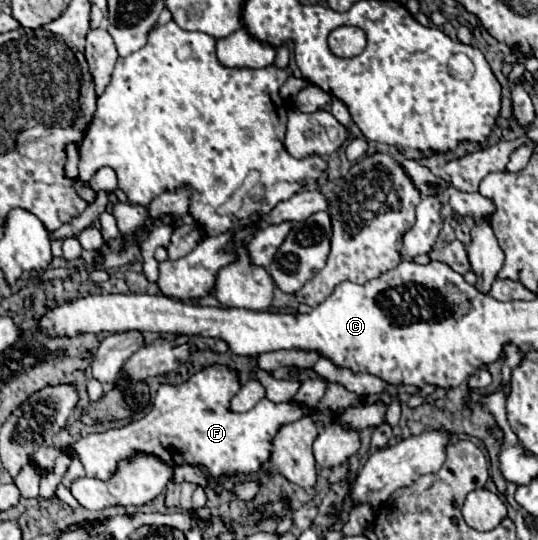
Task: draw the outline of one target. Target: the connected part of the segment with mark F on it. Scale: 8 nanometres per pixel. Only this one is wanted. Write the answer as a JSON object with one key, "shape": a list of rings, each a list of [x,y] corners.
{"shape":[[[220,364],[204,366],[178,386],[162,384],[156,390],[152,410],[142,420],[130,422],[122,428],[106,430],[102,434],[88,434],[76,440],[70,448],[38,446],[30,454],[30,462],[46,472],[52,472],[60,454],[74,452],[88,478],[110,480],[116,474],[120,460],[128,460],[136,454],[152,454],[168,466],[178,466],[184,462],[192,466],[204,466],[214,480],[228,478],[232,474],[254,474],[264,462],[270,460],[272,440],[280,426],[314,414],[314,410],[304,404],[300,406],[294,400],[276,404],[268,398],[262,398],[250,412],[238,414],[230,410],[230,400],[238,390],[240,378],[236,370]]]}

